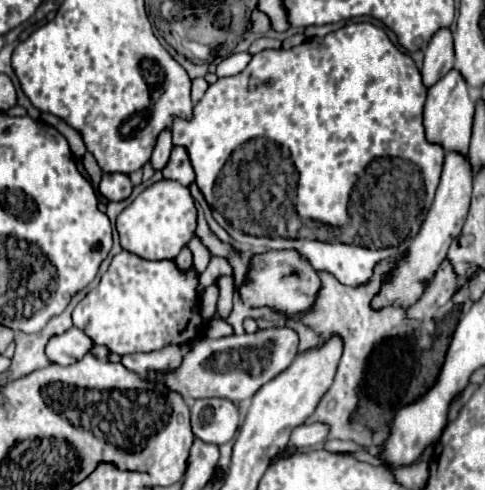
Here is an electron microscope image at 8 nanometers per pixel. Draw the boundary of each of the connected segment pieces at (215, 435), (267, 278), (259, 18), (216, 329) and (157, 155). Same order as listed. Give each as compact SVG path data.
M201 398L191 406L191 426L199 440L221 446L235 436L239 410L225 398Z
M265 250L247 260L247 282L239 286L241 300L251 308L267 306L287 318L313 310L321 280L313 266L295 250Z
M259 10L253 12L251 20L253 20L253 32L269 32L271 30L271 20L265 14L261 14Z
M215 318L213 324L211 324L211 334L207 334L207 336L211 336L211 338L221 338L221 336L229 336L229 334L233 334L231 326L229 326L225 320Z
M163 130L159 140L157 140L157 146L153 150L153 156L151 156L151 166L153 170L163 170L167 160L169 160L169 154L171 154L171 132L169 130Z

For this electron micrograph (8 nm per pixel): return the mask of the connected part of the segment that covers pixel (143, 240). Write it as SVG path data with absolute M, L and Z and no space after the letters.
M161 180L143 190L117 218L117 232L123 250L143 260L175 260L183 246L193 238L197 226L197 210L189 188L175 180Z

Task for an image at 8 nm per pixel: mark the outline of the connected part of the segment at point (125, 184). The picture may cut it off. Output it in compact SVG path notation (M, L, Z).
M103 174L103 180L99 184L99 192L113 202L121 202L131 196L133 184L127 174Z

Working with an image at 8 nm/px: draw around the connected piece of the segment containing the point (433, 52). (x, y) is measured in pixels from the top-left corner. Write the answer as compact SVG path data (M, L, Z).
M439 28L425 48L425 62L421 76L425 86L433 86L441 76L453 68L453 36L449 28Z

